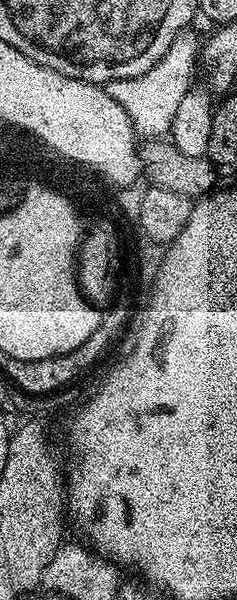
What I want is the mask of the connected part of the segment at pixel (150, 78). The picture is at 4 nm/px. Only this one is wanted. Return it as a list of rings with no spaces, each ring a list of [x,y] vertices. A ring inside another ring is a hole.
[[[193,29],[183,30],[175,37],[175,41],[171,41],[167,53],[163,53],[163,57],[159,57],[159,61],[147,69],[147,73],[104,84],[107,97],[123,107],[138,136],[146,135],[146,140],[157,141],[170,134],[175,113],[194,86],[193,67],[195,71],[202,46],[202,40],[197,40]]]

